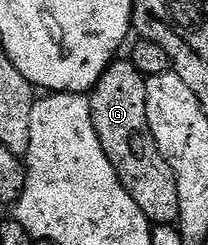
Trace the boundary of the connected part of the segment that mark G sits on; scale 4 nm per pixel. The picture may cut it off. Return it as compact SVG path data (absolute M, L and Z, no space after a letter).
M116 60L107 67L95 89L90 91L91 127L101 140L101 148L113 164L125 192L133 196L147 221L161 226L178 223L177 180L161 156L147 123L147 78L129 60Z

